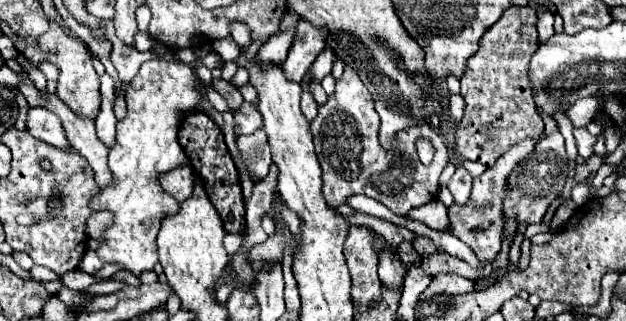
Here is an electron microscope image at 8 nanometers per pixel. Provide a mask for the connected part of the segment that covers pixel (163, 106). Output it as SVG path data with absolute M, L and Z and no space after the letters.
M150 60L142 64L136 78L126 86L128 114L116 126L116 146L108 154L108 166L114 174L110 186L92 198L92 210L110 210L114 224L106 230L106 242L100 244L98 254L110 264L118 262L132 274L152 270L158 262L156 234L164 216L178 210L172 194L164 192L158 174L176 166L188 164L188 154L178 142L178 130L186 114L200 110L204 90L196 86L194 68L182 62Z

